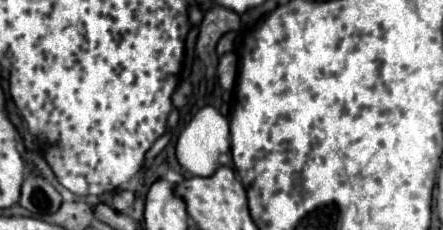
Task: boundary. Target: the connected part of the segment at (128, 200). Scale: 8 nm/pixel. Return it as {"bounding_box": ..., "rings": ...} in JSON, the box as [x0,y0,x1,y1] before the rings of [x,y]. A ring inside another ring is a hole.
{"bounding_box":[113,190,135,212],"rings":[[[125,190],[125,192],[121,192],[121,194],[117,194],[117,196],[113,198],[113,206],[115,206],[119,212],[125,212],[125,210],[131,208],[133,204],[135,204],[135,194],[129,192],[129,190]]]}

